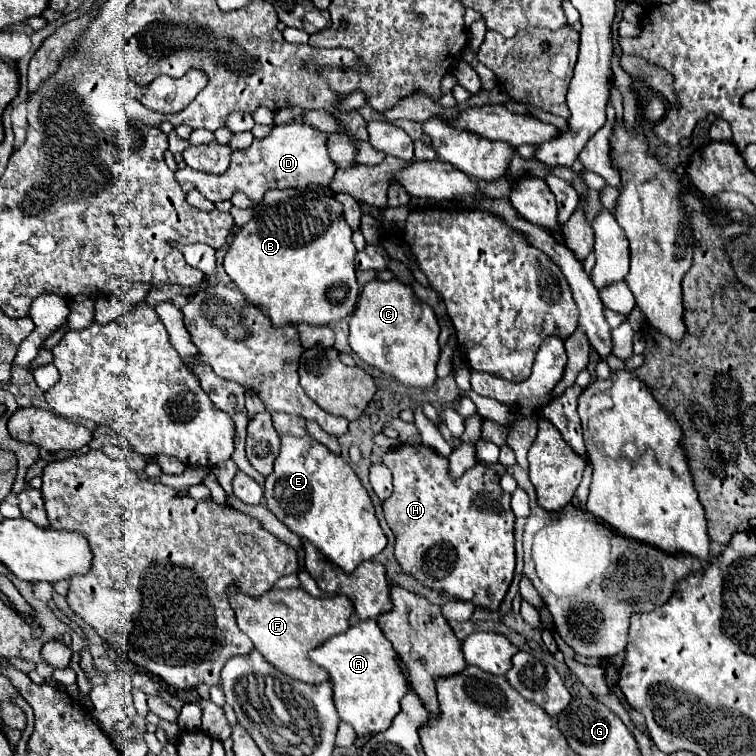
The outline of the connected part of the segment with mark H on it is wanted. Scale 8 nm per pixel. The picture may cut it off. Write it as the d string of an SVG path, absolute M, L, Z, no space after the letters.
M403 444L385 454L383 464L393 472L393 494L383 502L389 528L395 534L395 558L401 568L425 586L451 598L473 602L475 606L497 610L503 602L515 570L515 538L511 512L511 494L499 486L499 474L477 462L461 478L449 476L449 460L425 446Z

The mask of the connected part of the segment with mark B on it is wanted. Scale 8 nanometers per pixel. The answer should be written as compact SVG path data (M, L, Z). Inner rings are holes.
M321 186L269 190L261 204L253 208L253 218L233 236L223 260L223 268L245 298L269 314L275 326L301 322L323 326L339 322L355 310L359 286L355 280L353 262L357 250L351 236L353 230L343 218L343 206Z

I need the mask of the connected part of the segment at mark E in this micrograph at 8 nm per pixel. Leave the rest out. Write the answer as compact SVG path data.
M281 436L275 470L265 482L265 504L289 530L311 540L345 572L353 572L363 560L373 560L387 546L373 502L357 474L341 456L311 436Z

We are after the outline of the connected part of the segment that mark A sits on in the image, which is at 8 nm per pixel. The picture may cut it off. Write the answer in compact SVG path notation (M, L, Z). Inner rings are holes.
M377 620L355 622L347 632L333 636L325 644L321 644L319 648L311 650L309 656L329 672L329 676L331 676L329 680L333 682L333 688L335 688L333 700L335 700L335 708L339 712L339 718L343 722L351 724L359 736L383 732L391 726L393 718L401 712L401 698L409 692L409 680L407 680L403 664L397 660L397 652L393 650L389 640L383 636Z

